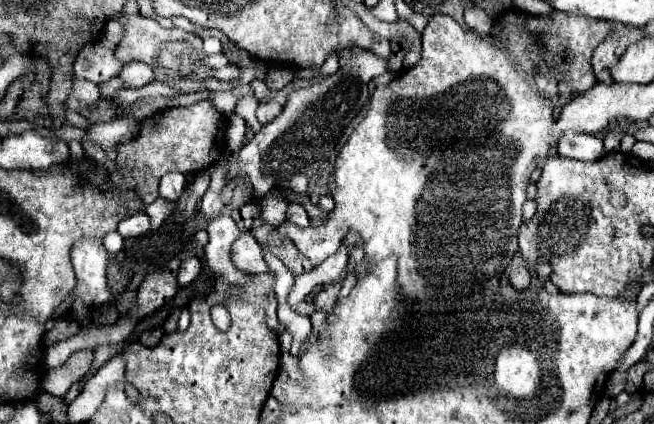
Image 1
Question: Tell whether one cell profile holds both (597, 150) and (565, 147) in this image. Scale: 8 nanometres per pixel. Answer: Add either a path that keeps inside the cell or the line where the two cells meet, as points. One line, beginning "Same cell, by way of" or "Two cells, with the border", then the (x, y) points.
Same cell, by way of (572, 153)

